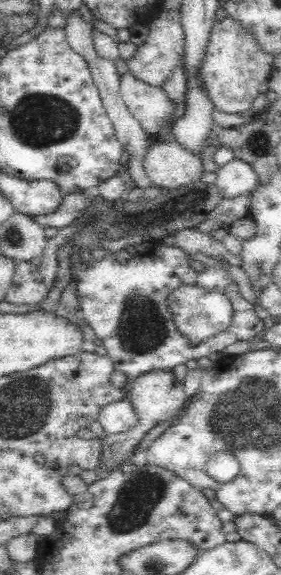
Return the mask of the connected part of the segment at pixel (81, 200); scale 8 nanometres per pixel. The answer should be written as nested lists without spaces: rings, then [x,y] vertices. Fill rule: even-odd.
[[[96,189],[81,190],[65,194],[60,208],[53,214],[32,217],[36,223],[46,228],[57,227],[58,229],[75,223],[76,219],[83,217],[83,213],[95,204],[95,197],[99,196]]]

